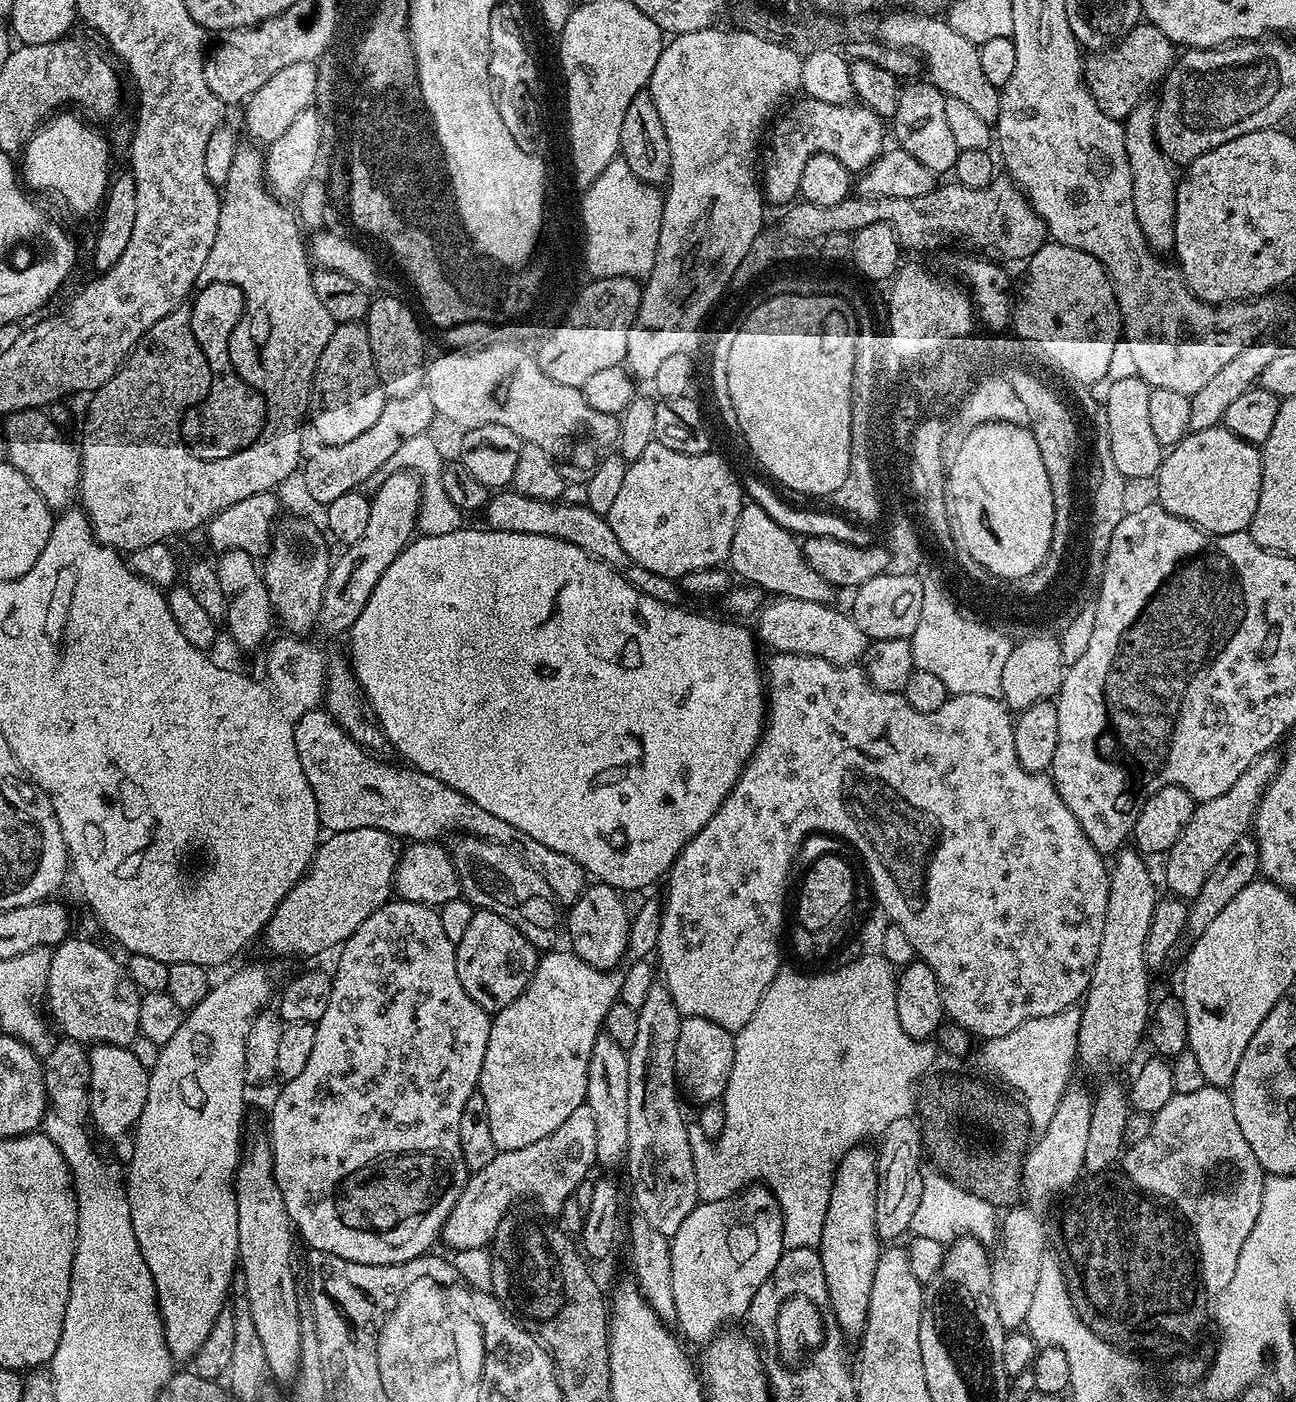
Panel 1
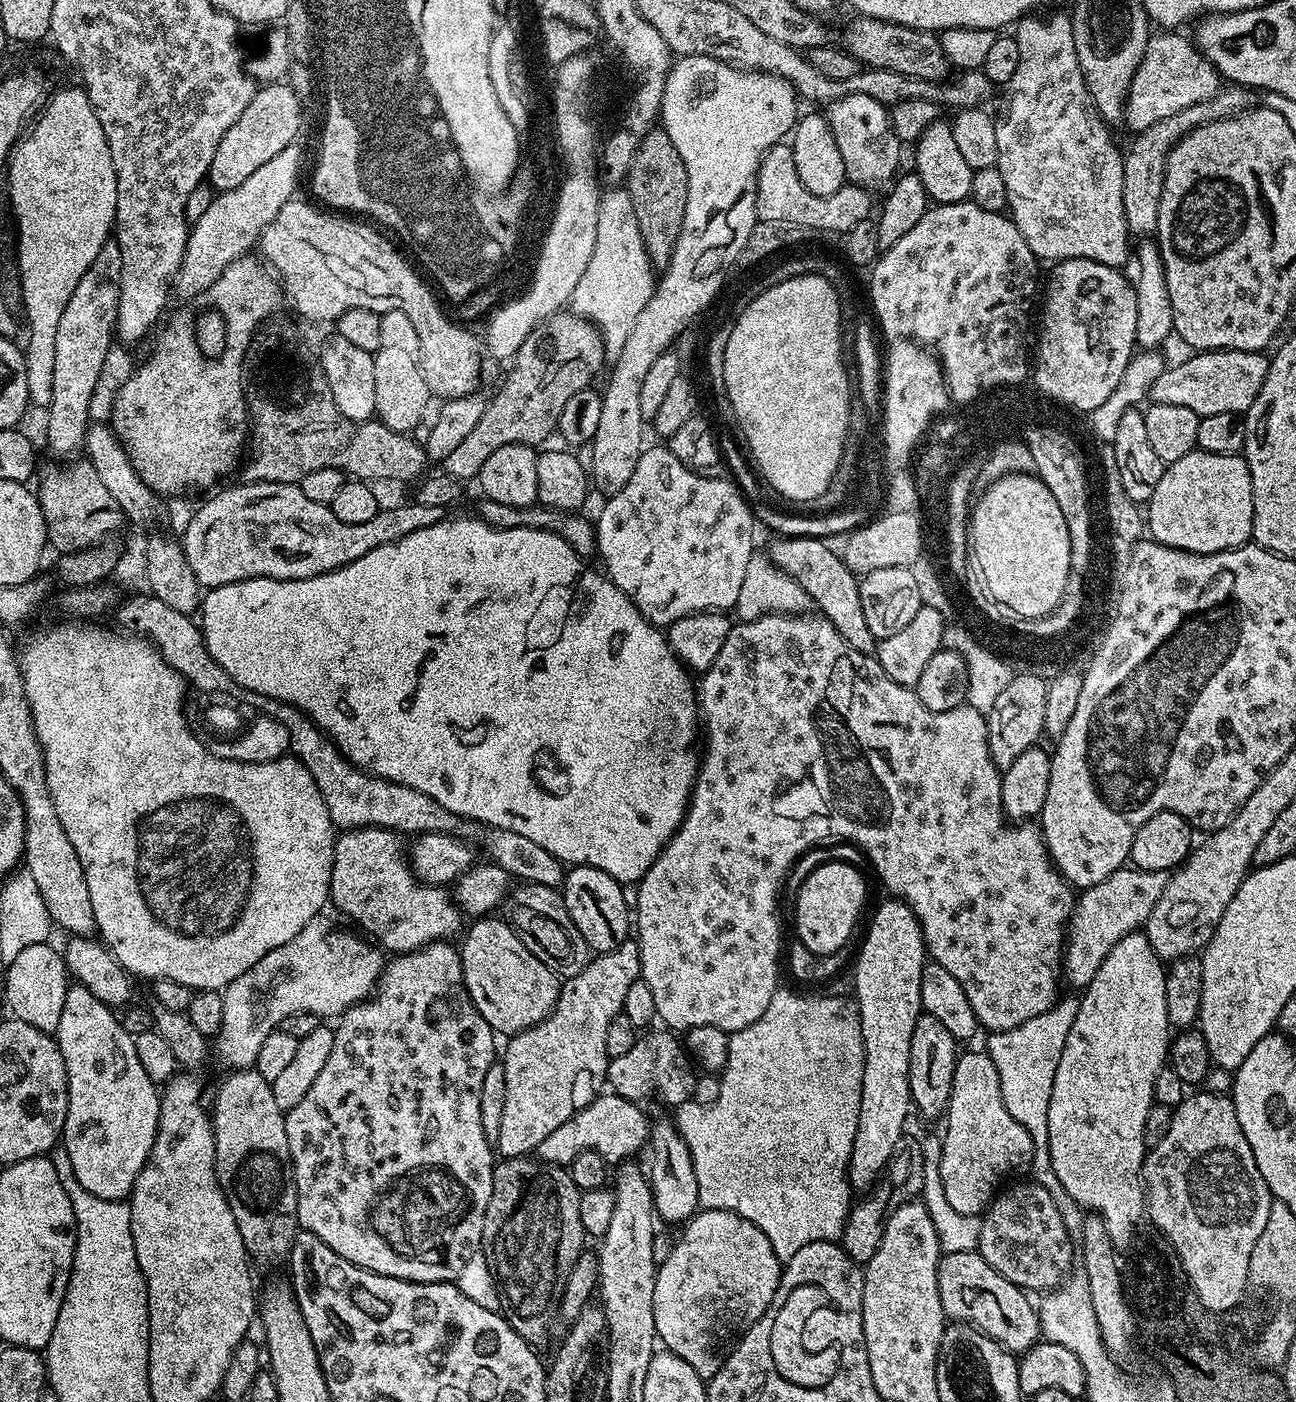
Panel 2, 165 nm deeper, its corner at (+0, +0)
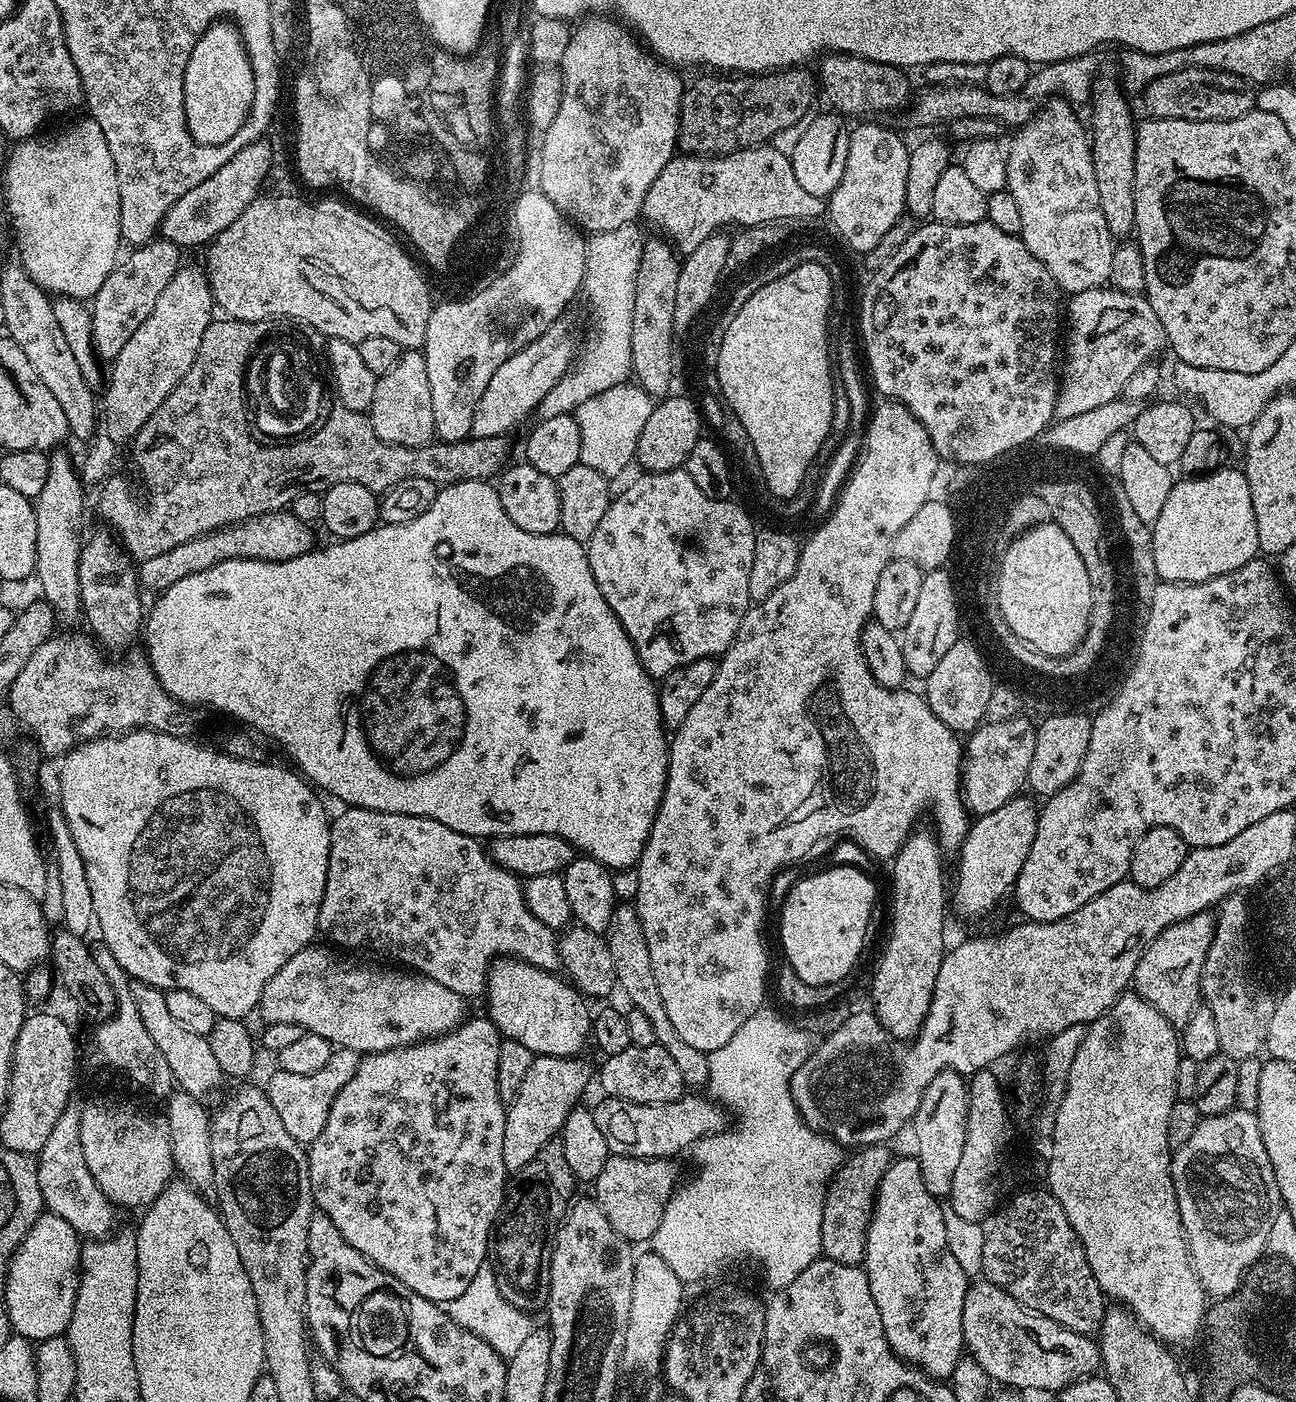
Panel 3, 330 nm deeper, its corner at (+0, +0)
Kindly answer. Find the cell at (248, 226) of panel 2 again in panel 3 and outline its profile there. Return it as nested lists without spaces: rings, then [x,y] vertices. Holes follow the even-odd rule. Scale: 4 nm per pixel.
[[[181,266],[170,278],[166,290],[158,294],[158,303],[150,310],[150,318],[134,330],[130,342],[122,346],[115,360],[111,361],[112,377],[107,377],[108,390],[102,396],[102,407],[98,412],[95,435],[90,440],[92,449],[84,456],[84,465],[78,471],[85,485],[99,485],[113,475],[116,459],[120,451],[125,451],[126,443],[139,432],[148,421],[150,414],[166,402],[170,390],[194,366],[198,346],[202,346],[202,334],[214,319],[212,288],[208,285],[205,269]]]

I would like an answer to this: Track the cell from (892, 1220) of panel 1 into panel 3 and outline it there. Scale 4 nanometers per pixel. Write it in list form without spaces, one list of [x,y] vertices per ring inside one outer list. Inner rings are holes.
[[[875,1144],[870,1148],[856,1150],[850,1158],[841,1164],[834,1182],[824,1191],[824,1205],[822,1206],[822,1246],[821,1253],[827,1259],[843,1264],[864,1263],[864,1251],[868,1241],[868,1220],[856,1220],[863,1214],[864,1208],[860,1205],[863,1196],[871,1197],[875,1193],[877,1184],[884,1176],[884,1171],[892,1165],[894,1153],[891,1147]]]

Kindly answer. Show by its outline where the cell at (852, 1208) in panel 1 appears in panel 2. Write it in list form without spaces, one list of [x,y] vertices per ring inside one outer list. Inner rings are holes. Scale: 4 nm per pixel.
[[[887,898],[876,908],[872,916],[872,925],[864,936],[864,945],[860,953],[855,953],[856,996],[854,1003],[860,1014],[860,1029],[864,1039],[864,1073],[862,1074],[862,1098],[858,1110],[858,1130],[854,1134],[854,1150],[850,1154],[848,1183],[853,1189],[868,1188],[880,1176],[883,1168],[889,1167],[892,1154],[898,1142],[905,1135],[904,1123],[908,1120],[908,1111],[914,1105],[910,1094],[910,1038],[914,1038],[914,1026],[922,1014],[921,985],[923,968],[926,963],[926,949],[922,926],[902,900]]]

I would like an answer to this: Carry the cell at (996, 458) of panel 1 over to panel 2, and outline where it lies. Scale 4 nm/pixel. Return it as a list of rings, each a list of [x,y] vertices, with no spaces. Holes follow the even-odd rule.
[[[1010,473],[993,484],[992,489],[986,490],[973,520],[972,545],[978,553],[978,563],[984,564],[984,576],[992,584],[992,593],[1000,596],[1004,604],[1028,612],[1027,617],[1040,616],[1040,612],[1048,612],[1056,604],[1056,596],[1064,588],[1064,576],[1070,576],[1070,530],[1066,530],[1066,518],[1062,518],[1054,494],[1035,474]]]

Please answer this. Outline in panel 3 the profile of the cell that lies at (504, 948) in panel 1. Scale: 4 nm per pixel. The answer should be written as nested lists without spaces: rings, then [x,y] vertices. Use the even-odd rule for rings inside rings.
[[[512,957],[497,959],[488,972],[488,984],[485,988],[485,1002],[488,1002],[487,1017],[499,1030],[501,1037],[507,1040],[518,1041],[526,1050],[536,1056],[570,1056],[581,1055],[585,1044],[589,1043],[592,1026],[592,1010],[589,1010],[587,999],[583,993],[577,991],[575,985],[563,977],[543,968],[536,968],[523,960],[514,960]]]

